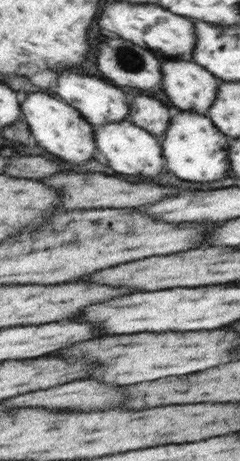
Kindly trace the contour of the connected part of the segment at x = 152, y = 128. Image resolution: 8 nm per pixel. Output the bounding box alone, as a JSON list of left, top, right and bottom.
[130,95,172,137]

